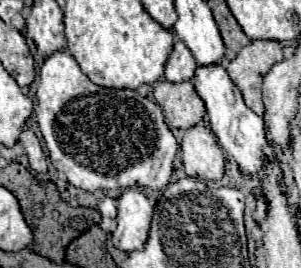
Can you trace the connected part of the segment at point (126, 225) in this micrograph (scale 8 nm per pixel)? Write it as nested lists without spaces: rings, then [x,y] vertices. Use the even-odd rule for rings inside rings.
[[[138,187],[124,189],[118,203],[118,227],[112,233],[112,245],[120,251],[136,251],[144,249],[150,221],[152,221],[152,207],[144,193]]]

